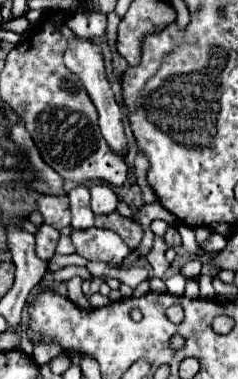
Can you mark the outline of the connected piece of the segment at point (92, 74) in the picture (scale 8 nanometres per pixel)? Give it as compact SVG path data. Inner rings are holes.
M76 37L76 39L70 41L70 47L66 49L64 61L66 61L66 67L82 79L86 91L90 93L90 99L96 105L98 115L100 115L100 131L102 131L102 137L106 139L106 143L110 145L110 149L124 159L126 157L126 151L130 147L130 137L128 137L128 131L126 131L126 121L124 121L122 107L116 101L114 91L112 91L112 87L110 87L110 83L106 79L106 71L104 71L104 61L102 61L100 47L96 43L92 43L92 41L88 41L88 39Z

